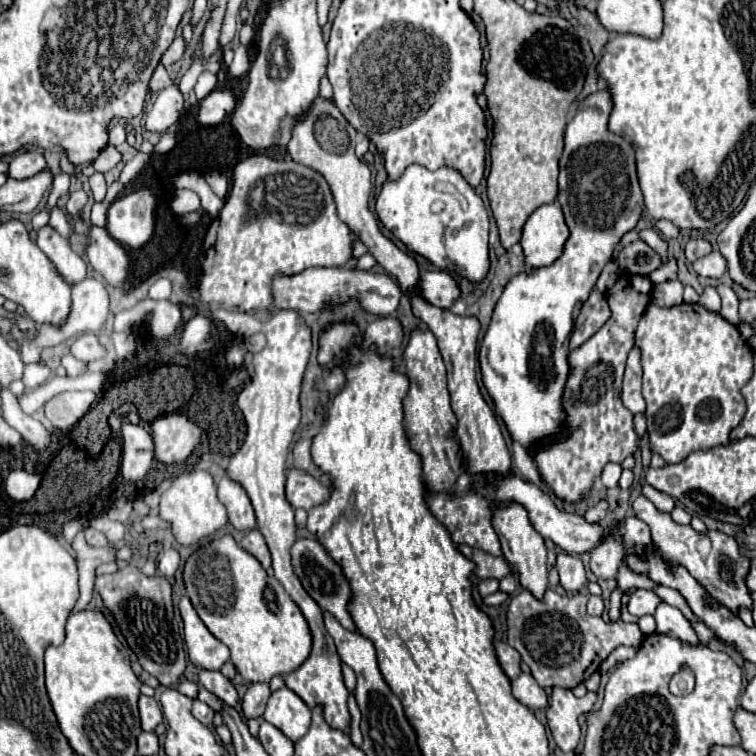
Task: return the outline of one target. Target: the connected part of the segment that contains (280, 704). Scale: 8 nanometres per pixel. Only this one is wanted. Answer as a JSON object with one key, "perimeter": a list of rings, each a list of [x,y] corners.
{"perimeter":[[[281,688],[271,694],[263,718],[279,728],[291,742],[297,742],[309,730],[311,710],[295,692]]]}

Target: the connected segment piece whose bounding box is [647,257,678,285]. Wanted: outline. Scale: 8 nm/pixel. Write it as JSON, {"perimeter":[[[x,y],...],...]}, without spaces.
{"perimeter":[[[674,257],[674,274],[670,274],[670,270],[672,269],[673,265],[668,263],[664,268],[659,268],[653,272],[651,272],[647,277],[652,281],[654,285],[666,282],[668,280],[674,280],[677,277],[677,260]]]}

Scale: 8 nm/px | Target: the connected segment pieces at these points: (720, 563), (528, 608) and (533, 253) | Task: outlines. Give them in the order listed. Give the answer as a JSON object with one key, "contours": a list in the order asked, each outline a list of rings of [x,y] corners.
{"contours":[[[[639,496],[633,502],[633,510],[635,510],[635,516],[641,518],[643,522],[647,522],[647,526],[651,528],[651,540],[653,540],[657,552],[661,554],[661,558],[675,562],[679,566],[685,566],[689,570],[689,574],[729,610],[737,612],[739,606],[751,608],[751,596],[745,586],[745,574],[749,570],[749,560],[739,552],[735,538],[731,538],[723,532],[715,532],[715,530],[699,534],[691,526],[675,524],[669,514],[659,512],[645,496]]],[[[521,590],[511,598],[507,610],[507,642],[521,654],[523,662],[529,664],[531,674],[539,686],[575,688],[593,672],[597,672],[599,660],[605,660],[617,646],[641,646],[645,634],[637,624],[623,620],[605,622],[599,616],[589,616],[585,614],[585,604],[587,596],[581,592],[561,596],[553,590],[547,590],[539,600],[529,590]]],[[[555,204],[539,206],[523,226],[521,248],[525,254],[525,264],[533,268],[553,264],[561,256],[567,236],[569,228],[561,208]]]]}

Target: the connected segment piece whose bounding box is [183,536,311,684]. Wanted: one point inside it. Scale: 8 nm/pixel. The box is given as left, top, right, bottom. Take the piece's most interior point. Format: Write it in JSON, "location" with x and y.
{"location":[249,612]}

